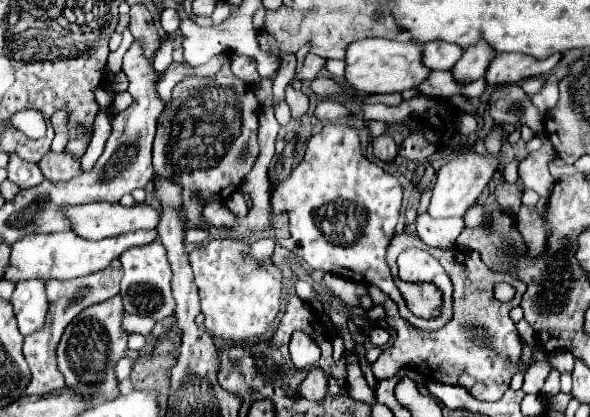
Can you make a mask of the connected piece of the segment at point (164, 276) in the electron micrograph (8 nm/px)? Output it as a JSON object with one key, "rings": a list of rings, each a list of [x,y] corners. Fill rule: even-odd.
{"rings":[[[156,239],[144,247],[132,247],[128,251],[124,251],[124,255],[120,255],[122,267],[124,267],[124,277],[122,277],[122,301],[124,301],[124,309],[128,313],[136,313],[136,315],[144,315],[144,317],[152,317],[154,321],[162,321],[164,317],[174,313],[174,299],[172,299],[172,291],[170,291],[170,263],[166,259],[166,251],[164,245]]]}

